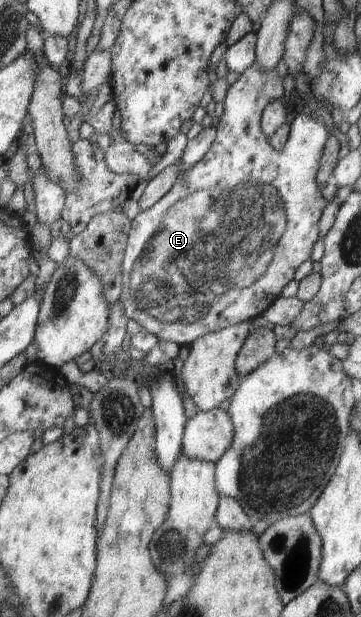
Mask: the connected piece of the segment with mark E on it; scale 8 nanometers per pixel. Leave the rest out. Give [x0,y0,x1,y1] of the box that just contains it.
[121,63,330,346]

